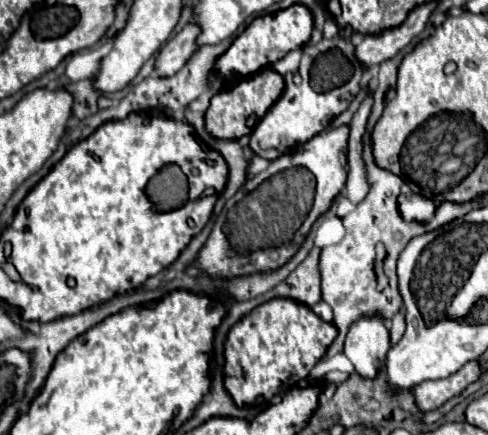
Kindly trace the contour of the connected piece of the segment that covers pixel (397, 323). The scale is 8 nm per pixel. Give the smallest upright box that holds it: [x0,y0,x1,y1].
[390,308,404,344]

